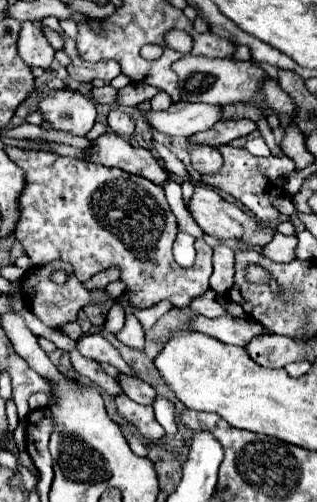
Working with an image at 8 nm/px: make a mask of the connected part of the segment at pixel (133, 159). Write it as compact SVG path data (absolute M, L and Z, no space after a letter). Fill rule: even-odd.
M105 132L99 138L91 140L91 146L87 148L83 160L99 162L103 166L115 166L125 172L145 176L155 184L163 184L163 180L167 178L167 170L163 170L163 166L151 156L149 150L133 148L113 132Z

